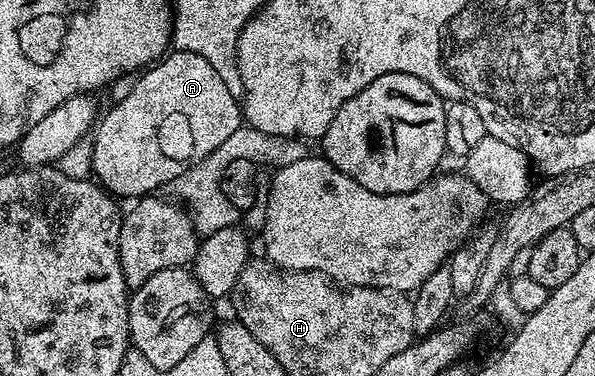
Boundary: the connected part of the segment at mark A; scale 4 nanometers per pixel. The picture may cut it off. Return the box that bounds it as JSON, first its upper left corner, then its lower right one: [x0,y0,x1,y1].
[91,51,242,198]

